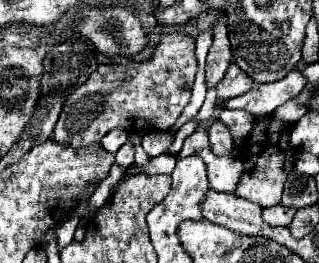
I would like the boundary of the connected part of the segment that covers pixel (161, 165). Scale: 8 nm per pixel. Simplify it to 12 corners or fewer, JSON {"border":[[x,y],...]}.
{"border":[[159,155],[147,165],[131,165],[111,193],[131,175],[171,175],[177,159]]}

